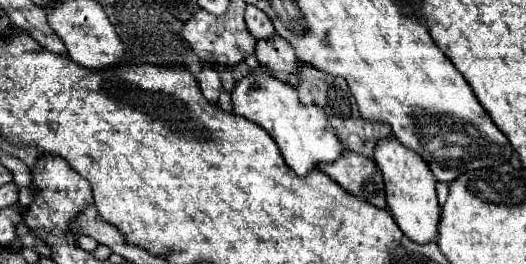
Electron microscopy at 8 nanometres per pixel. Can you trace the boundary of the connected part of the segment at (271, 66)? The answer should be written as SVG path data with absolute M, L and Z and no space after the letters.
M275 34L269 40L259 40L255 56L259 64L271 72L287 72L293 74L299 66L299 60L295 56L295 50L285 42L279 34Z

